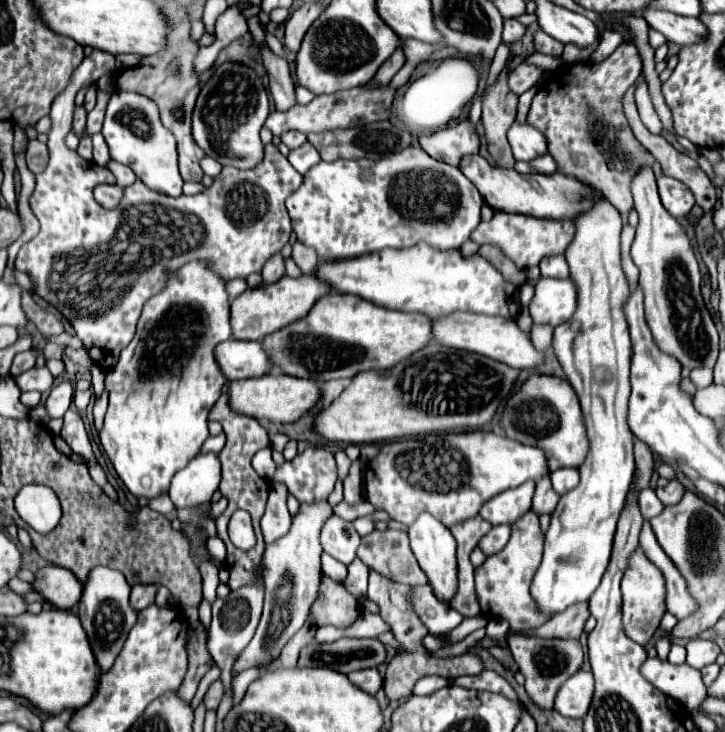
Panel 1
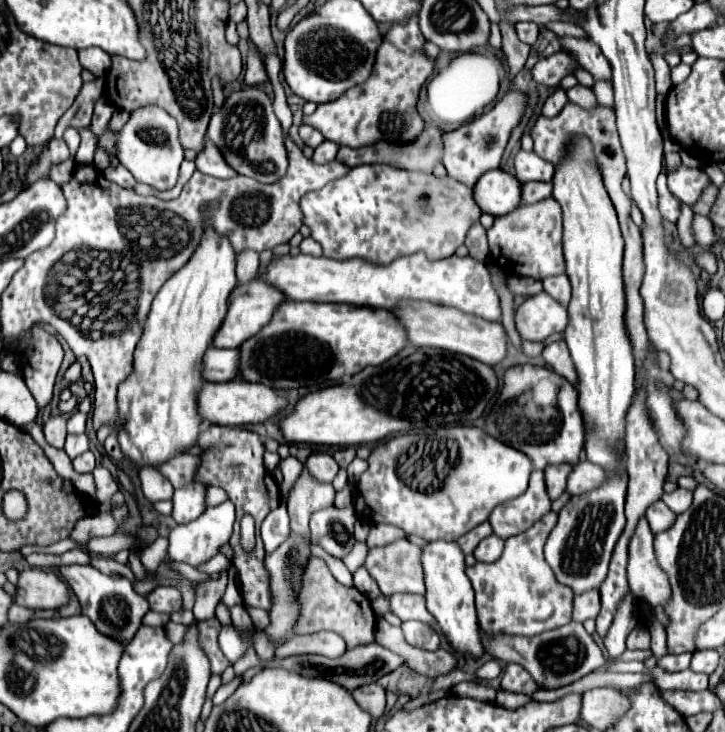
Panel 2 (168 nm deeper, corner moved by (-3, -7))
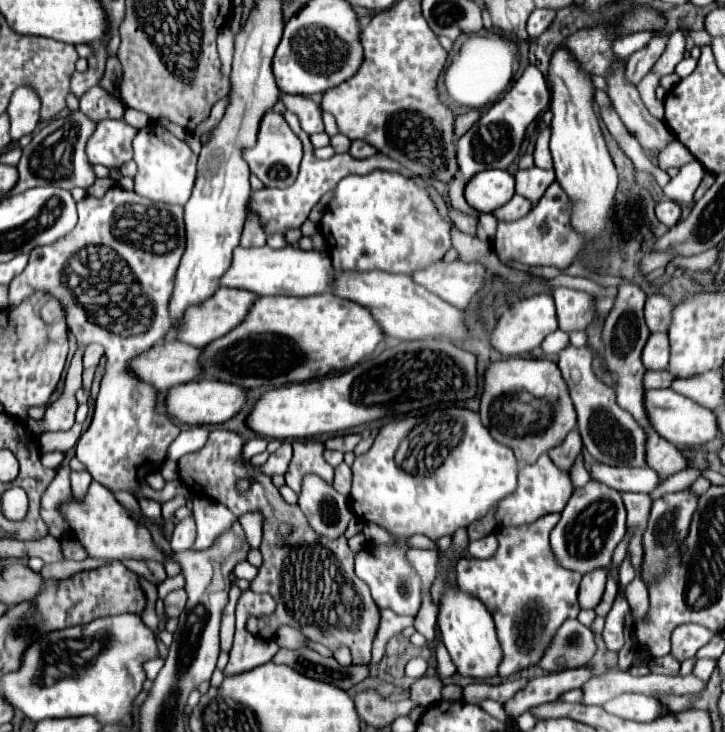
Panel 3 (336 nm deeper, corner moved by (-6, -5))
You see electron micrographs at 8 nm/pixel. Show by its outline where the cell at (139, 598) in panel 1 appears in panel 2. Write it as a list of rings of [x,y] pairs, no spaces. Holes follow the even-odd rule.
[[[156,587],[148,597],[150,609],[158,613],[174,613],[182,609],[182,595],[176,587]]]

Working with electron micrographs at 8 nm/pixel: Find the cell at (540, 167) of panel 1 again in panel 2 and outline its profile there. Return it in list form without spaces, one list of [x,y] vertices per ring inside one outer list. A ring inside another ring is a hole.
[[[528,183],[522,187],[522,205],[542,201],[552,195],[552,183]]]

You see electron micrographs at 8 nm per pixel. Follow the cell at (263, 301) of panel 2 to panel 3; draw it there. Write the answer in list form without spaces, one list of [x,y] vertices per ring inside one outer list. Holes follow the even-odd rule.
[[[221,287],[207,305],[199,305],[199,309],[187,313],[187,333],[183,333],[179,341],[207,347],[241,325],[255,301],[257,295],[251,291]]]

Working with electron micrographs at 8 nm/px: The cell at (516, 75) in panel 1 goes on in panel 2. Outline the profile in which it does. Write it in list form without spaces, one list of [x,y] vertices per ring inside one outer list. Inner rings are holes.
[[[558,51],[542,61],[536,63],[532,75],[536,79],[536,83],[542,83],[542,85],[548,85],[548,87],[556,87],[560,85],[560,81],[566,77],[566,75],[572,75],[574,69],[578,69],[580,65],[576,63],[576,59],[572,59],[572,55],[568,55],[568,51]]]

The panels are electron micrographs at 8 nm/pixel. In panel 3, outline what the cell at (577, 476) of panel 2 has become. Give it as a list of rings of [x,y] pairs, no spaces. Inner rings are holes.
[[[591,463],[589,475],[593,481],[599,481],[607,487],[617,491],[637,491],[637,493],[651,493],[659,485],[659,477],[655,477],[653,469],[641,467],[611,467],[605,463]]]

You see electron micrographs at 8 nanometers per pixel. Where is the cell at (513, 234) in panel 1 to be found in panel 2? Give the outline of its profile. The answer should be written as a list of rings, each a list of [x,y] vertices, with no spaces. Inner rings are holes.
[[[552,197],[540,203],[516,207],[516,211],[510,211],[504,217],[496,217],[494,225],[488,229],[488,243],[492,259],[506,273],[532,277],[538,281],[566,273],[562,255],[562,211]]]

